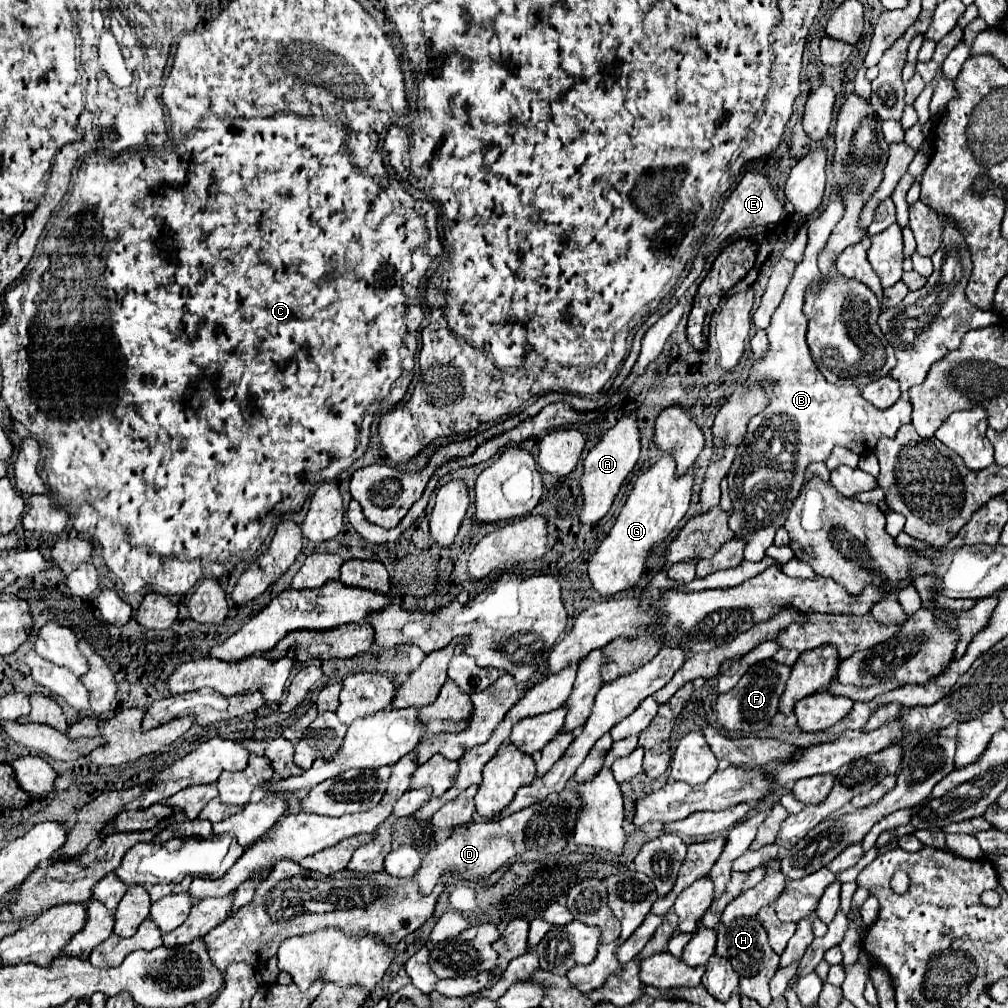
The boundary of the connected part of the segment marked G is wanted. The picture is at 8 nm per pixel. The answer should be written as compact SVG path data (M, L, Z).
M661 455L651 469L643 471L637 477L635 487L629 493L613 529L599 543L597 551L589 561L587 575L597 593L611 597L615 593L629 591L637 585L653 547L665 541L675 529L675 525L685 517L691 501L691 485L693 471L687 471L687 475L677 477L675 461L671 459L671 455Z

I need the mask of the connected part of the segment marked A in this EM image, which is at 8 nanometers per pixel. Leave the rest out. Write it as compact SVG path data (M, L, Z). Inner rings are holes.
M629 413L623 419L619 419L619 423L611 431L607 431L603 435L603 439L587 453L587 457L583 461L583 475L579 479L581 497L583 497L583 509L579 513L579 521L583 525L585 523L593 525L607 515L625 477L633 471L633 467L639 459L639 451L641 451L641 443L639 443L637 417L635 417L635 413Z

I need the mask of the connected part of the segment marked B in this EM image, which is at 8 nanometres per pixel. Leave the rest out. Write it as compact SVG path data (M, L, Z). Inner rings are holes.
M833 193L827 209L809 223L809 243L805 249L805 259L797 265L785 297L771 317L771 325L767 327L769 349L761 359L755 361L747 379L747 385L759 387L767 387L769 383L773 383L773 389L767 391L769 405L765 407L765 411L757 413L749 421L741 451L737 447L737 457L727 475L729 497L733 501L733 515L729 519L729 527L737 539L745 541L747 561L761 561L765 557L765 551L773 545L777 529L785 525L787 513L793 501L799 497L805 479L803 475L809 463L827 461L835 445L841 445L857 455L867 455L883 435L895 437L901 425L911 423L913 407L907 397L901 397L893 407L885 411L875 409L869 401L861 397L859 387L837 387L827 383L809 355L809 347L805 341L807 317L801 311L805 301L805 289L807 285L813 285L815 291L819 287L817 255L825 247L841 215L841 195ZM761 469L777 471L781 483L777 483L773 477L757 481L755 473Z

